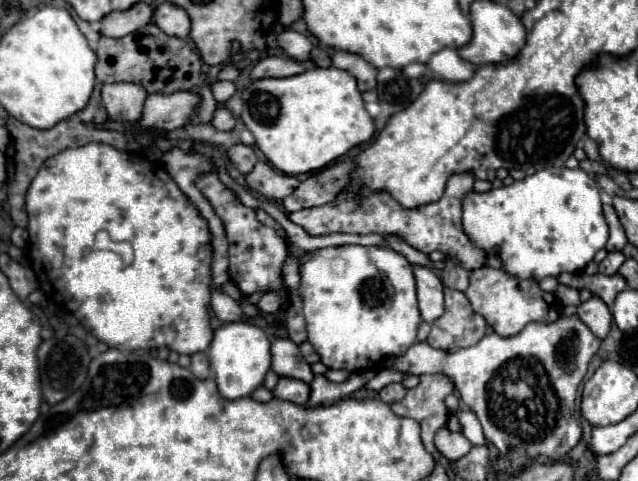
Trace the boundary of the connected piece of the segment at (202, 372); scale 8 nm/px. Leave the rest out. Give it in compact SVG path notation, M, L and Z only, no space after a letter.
M197 352L197 354L193 354L191 356L191 366L189 366L189 370L193 370L193 374L197 376L197 378L209 378L209 360L207 360L207 354L205 352Z

